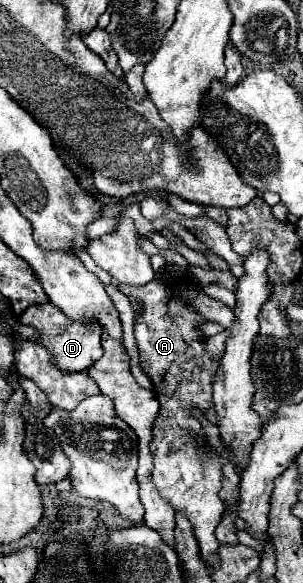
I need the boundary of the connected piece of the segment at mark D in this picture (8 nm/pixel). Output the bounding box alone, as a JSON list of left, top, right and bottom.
[22,303,102,373]

